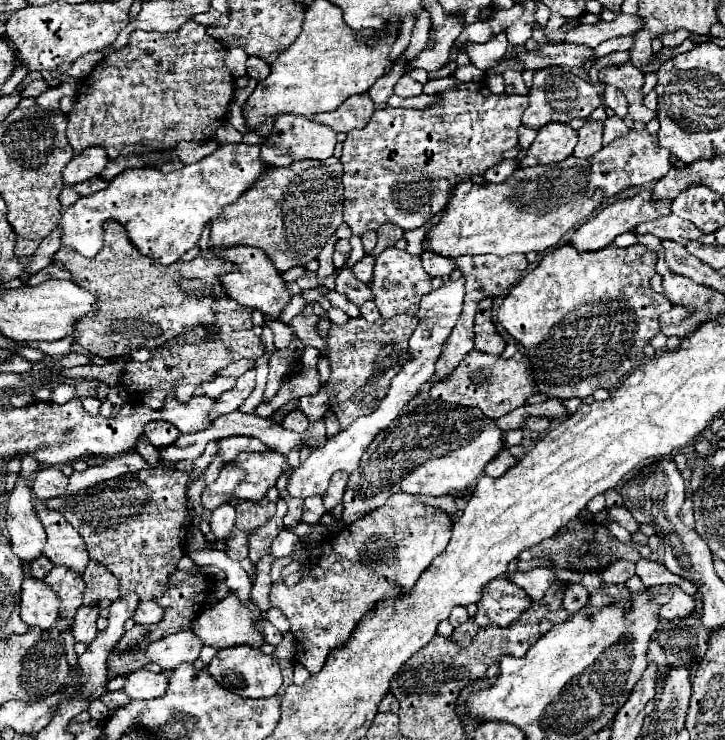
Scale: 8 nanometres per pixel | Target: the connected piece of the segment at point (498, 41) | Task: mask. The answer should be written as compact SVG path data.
M500 32L498 36L494 36L494 38L488 40L486 44L480 44L480 46L464 44L462 48L468 50L470 60L472 60L472 64L474 64L476 68L488 72L488 70L492 70L492 68L498 64L498 60L504 56L504 52L506 52L506 48L508 48L508 38L506 38L504 32Z

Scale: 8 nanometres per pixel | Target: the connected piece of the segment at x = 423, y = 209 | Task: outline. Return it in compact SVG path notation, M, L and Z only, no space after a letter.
M456 80L454 88L436 94L438 102L428 108L382 108L372 114L372 120L366 124L366 128L348 132L340 161L343 166L344 222L350 226L352 234L362 236L368 230L378 230L382 224L396 224L402 230L416 230L424 226L446 206L454 184L472 176L482 176L488 168L502 160L506 150L518 144L522 114L530 104L528 96L496 96L484 82L460 80Z

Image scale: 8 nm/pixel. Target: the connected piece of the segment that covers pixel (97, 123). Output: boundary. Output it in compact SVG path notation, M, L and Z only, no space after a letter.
M194 20L184 22L174 32L134 32L126 48L106 56L90 76L80 82L76 106L68 114L68 142L74 154L88 146L102 146L114 160L128 144L170 148L182 140L214 139L234 96L234 76L224 64L224 54L226 48L216 38L208 36L206 28Z

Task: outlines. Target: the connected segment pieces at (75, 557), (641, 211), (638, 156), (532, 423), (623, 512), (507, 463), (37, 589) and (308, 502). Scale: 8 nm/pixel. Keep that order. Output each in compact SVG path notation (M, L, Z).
M44 504L36 506L36 512L44 528L48 530L48 540L44 546L44 556L52 560L52 564L62 564L78 574L84 572L88 564L88 552L82 536L70 528L60 512L49 510Z
M644 190L638 192L634 198L626 198L626 200L618 200L610 206L606 206L604 210L600 210L598 214L594 214L588 222L584 222L580 228L576 228L576 232L570 236L570 244L574 248L578 248L580 252L592 252L592 250L600 250L608 244L614 242L616 236L634 230L638 224L642 222L650 222L650 220L658 220L662 216L668 216L672 200L654 200L652 198L652 190Z
M630 130L626 136L610 142L590 158L590 182L586 194L594 196L596 190L602 190L602 202L606 202L630 186L644 186L664 178L668 170L670 152L658 146L658 134L650 134L646 130Z
M530 418L526 422L526 430L530 430L530 432L546 432L550 428L550 424L552 424L550 418Z
M624 506L614 507L606 512L601 511L595 515L594 519L595 522L604 525L608 525L609 522L617 522L630 534L634 534L638 531L638 522Z
M502 450L502 452L486 466L484 474L486 474L486 476L492 476L492 478L498 478L498 476L502 476L508 468L512 468L516 462L518 462L518 460L516 460L508 450Z
M36 578L22 580L22 598L20 598L20 616L28 626L38 626L48 630L58 618L60 600L56 592Z
M310 496L304 500L304 512L302 512L302 522L306 524L318 524L320 518L324 516L324 504L320 496Z

